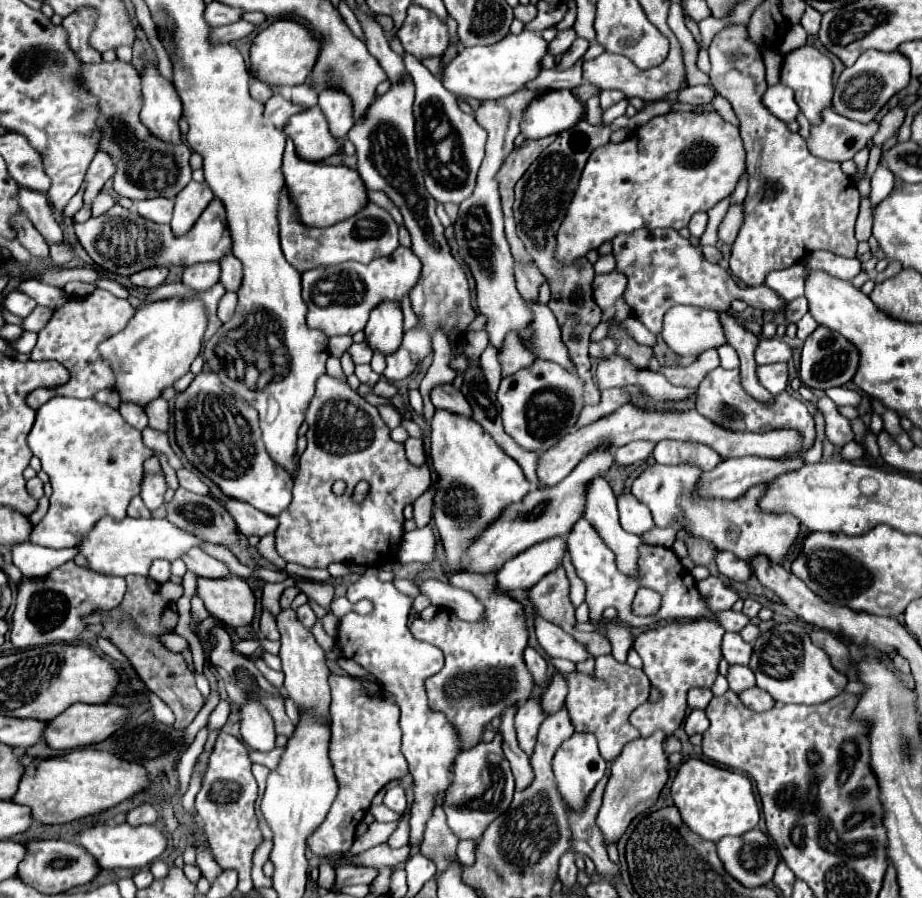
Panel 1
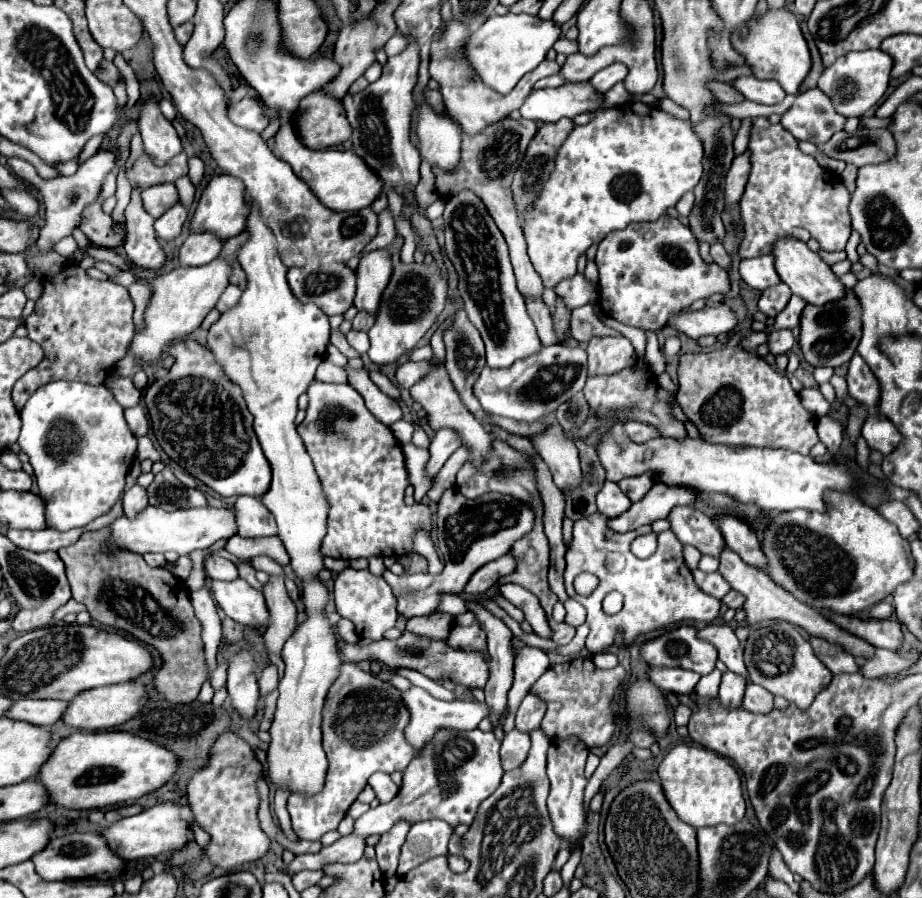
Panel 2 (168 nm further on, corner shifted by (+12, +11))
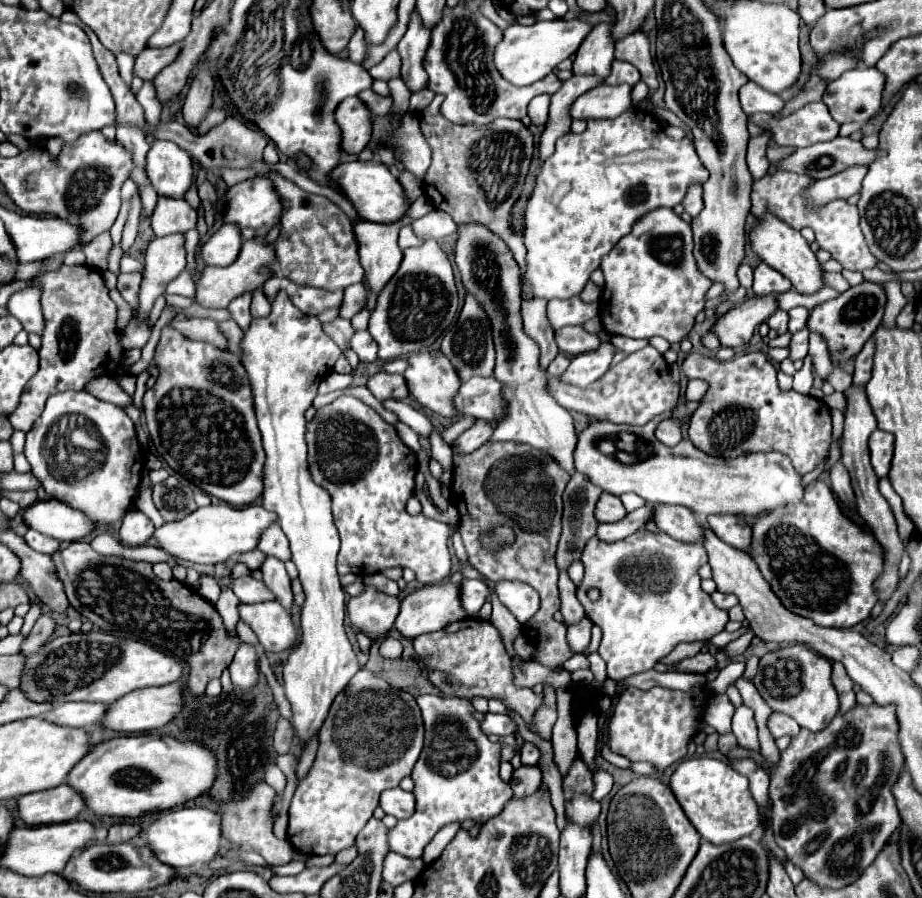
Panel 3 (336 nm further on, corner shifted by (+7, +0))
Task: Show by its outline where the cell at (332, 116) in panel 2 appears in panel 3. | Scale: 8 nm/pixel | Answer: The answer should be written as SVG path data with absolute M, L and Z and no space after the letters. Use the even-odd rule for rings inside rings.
M349 97L335 109L345 153L359 153L369 143L369 115L371 111L359 97Z

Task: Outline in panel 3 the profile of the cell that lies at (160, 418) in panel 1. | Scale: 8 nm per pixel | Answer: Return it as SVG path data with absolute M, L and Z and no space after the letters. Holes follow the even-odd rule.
M101 375L101 379L93 379L93 383L89 383L89 387L85 387L85 391L89 391L91 395L95 395L101 401L113 403L123 409L133 405L133 399L119 387L119 383L113 377L107 377L107 375Z

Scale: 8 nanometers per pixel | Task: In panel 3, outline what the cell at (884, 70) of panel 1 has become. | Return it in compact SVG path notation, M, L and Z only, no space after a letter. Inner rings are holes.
M857 67L857 69L845 71L839 79L835 79L827 85L823 103L829 107L829 111L837 123L849 123L849 121L865 123L871 117L875 117L877 111L881 109L883 87L885 87L885 75L877 67Z

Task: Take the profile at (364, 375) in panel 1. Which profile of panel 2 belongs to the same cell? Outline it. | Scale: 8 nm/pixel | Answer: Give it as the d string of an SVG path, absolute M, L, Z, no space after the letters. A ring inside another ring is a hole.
M340 328L332 330L332 334L330 334L330 342L332 342L344 356L348 356L348 358L356 358L356 356L360 356L356 350L350 348L350 344L346 342L346 336L340 332Z

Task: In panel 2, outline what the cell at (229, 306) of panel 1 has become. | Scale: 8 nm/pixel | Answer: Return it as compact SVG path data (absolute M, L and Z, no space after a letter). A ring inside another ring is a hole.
M230 284L226 290L224 290L224 294L220 296L220 300L218 300L218 304L216 304L216 308L220 310L220 312L226 312L228 308L232 308L232 306L236 306L236 302L240 300L240 296L242 296L242 290L238 288L238 286L234 286L234 284Z

